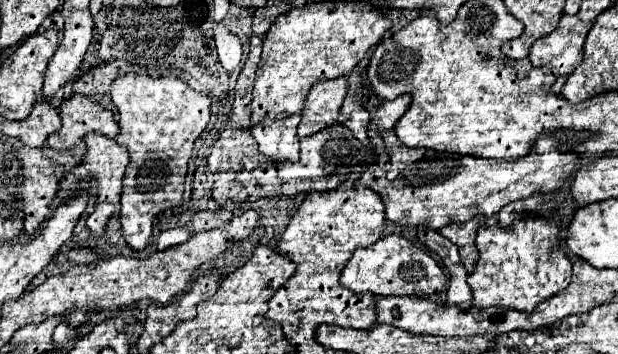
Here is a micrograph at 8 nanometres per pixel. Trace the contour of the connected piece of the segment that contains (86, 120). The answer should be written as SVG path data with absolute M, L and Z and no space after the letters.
M81 94L65 100L59 108L59 116L63 122L61 130L47 138L47 146L57 152L73 150L89 132L99 132L105 138L115 138L119 134L113 114Z

